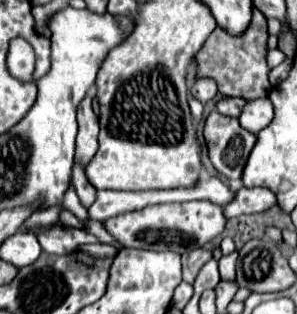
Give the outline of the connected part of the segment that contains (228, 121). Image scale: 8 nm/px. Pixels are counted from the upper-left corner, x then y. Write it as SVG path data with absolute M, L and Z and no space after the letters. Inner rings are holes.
M212 111L204 125L204 139L216 171L230 181L238 181L256 143L256 135L240 127L238 119Z

